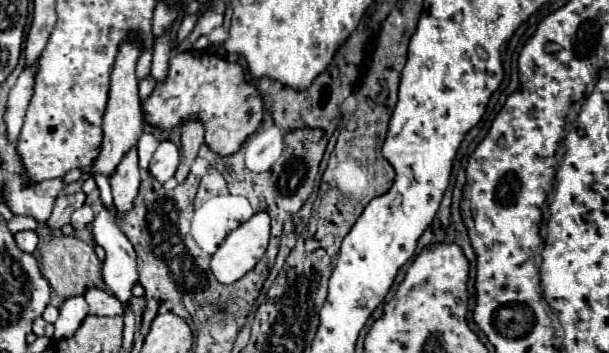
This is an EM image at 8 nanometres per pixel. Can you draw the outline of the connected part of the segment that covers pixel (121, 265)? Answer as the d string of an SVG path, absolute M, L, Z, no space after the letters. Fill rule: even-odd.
M96 174L94 176L98 188L100 188L100 198L104 208L98 208L96 218L92 222L92 236L94 236L94 244L100 244L106 250L106 260L104 260L104 282L106 288L116 294L116 298L120 298L122 304L128 304L132 298L132 286L138 282L138 272L136 272L136 252L132 248L132 244L128 242L128 238L120 232L120 228L116 226L114 218L112 218L112 194L110 194L110 180L104 174Z

